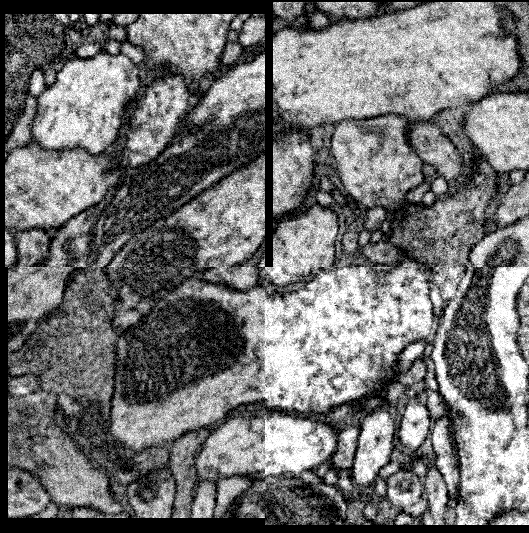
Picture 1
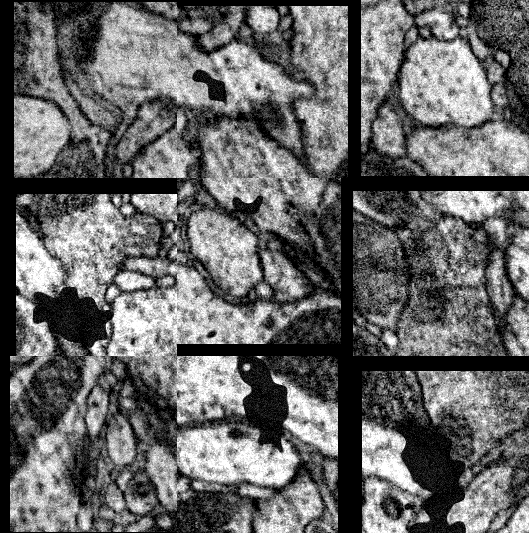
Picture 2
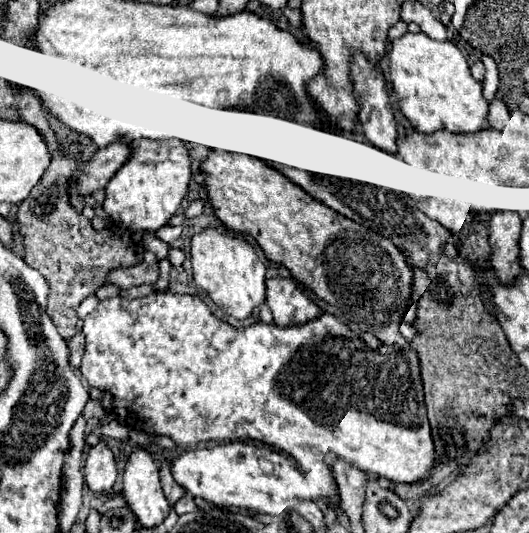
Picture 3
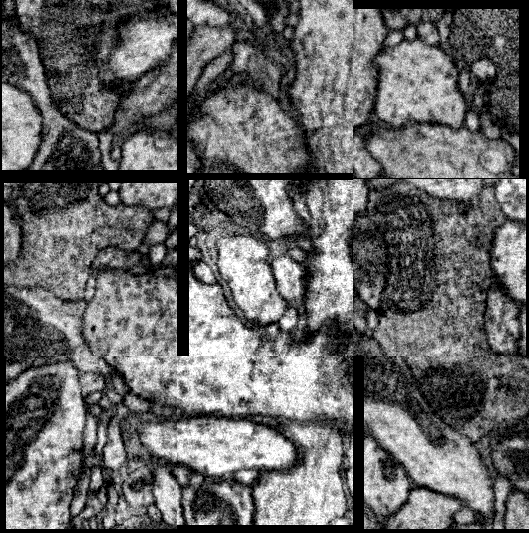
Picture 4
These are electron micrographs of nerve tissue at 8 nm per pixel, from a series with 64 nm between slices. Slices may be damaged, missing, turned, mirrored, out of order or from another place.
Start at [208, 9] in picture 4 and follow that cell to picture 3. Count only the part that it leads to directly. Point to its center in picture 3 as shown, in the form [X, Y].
[209, 4]

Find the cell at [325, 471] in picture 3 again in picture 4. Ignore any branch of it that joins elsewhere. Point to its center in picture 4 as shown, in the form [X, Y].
[213, 447]

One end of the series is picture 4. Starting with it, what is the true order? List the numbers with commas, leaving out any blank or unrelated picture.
4, 2, 3, 1

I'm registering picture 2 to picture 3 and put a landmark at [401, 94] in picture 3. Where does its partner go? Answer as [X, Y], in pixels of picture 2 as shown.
[414, 100]

